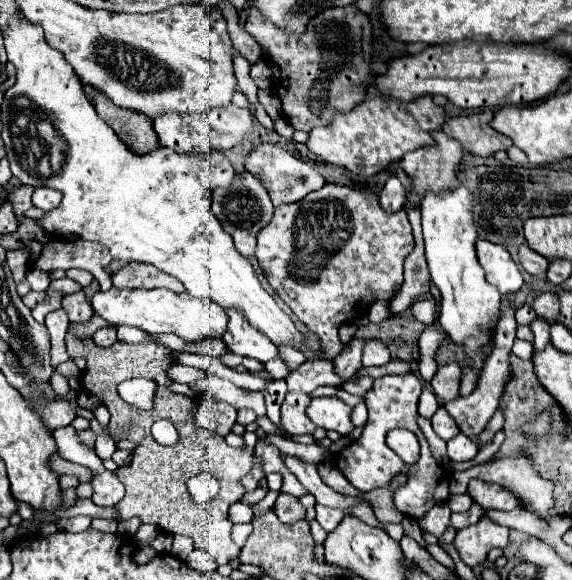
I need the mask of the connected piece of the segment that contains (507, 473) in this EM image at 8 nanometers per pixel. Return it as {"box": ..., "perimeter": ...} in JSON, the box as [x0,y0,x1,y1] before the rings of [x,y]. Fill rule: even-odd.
{"box":[449,456,553,520],"perimeter":[[[521,456],[521,458],[505,458],[505,460],[497,460],[497,462],[485,462],[485,464],[477,464],[466,471],[454,472],[450,478],[450,495],[449,497],[466,492],[466,485],[472,478],[481,478],[485,482],[495,482],[501,484],[503,488],[507,488],[513,496],[523,498],[525,504],[531,504],[533,512],[545,520],[545,516],[549,514],[549,510],[553,508],[553,484],[549,480],[543,480],[533,464],[529,462],[529,458]]]}

